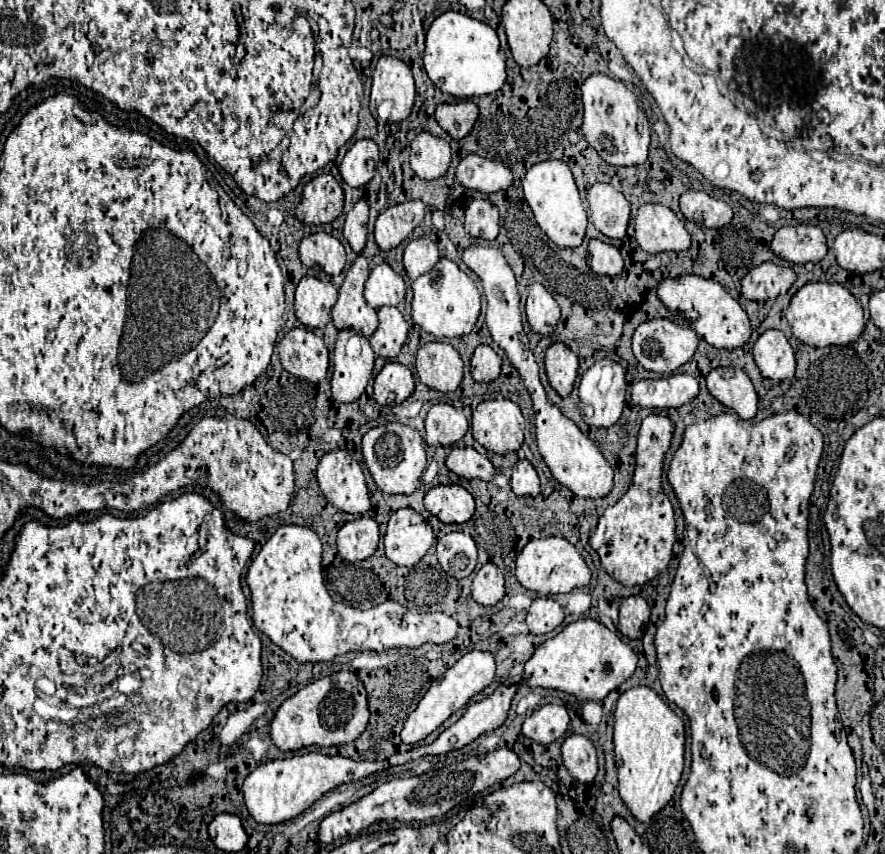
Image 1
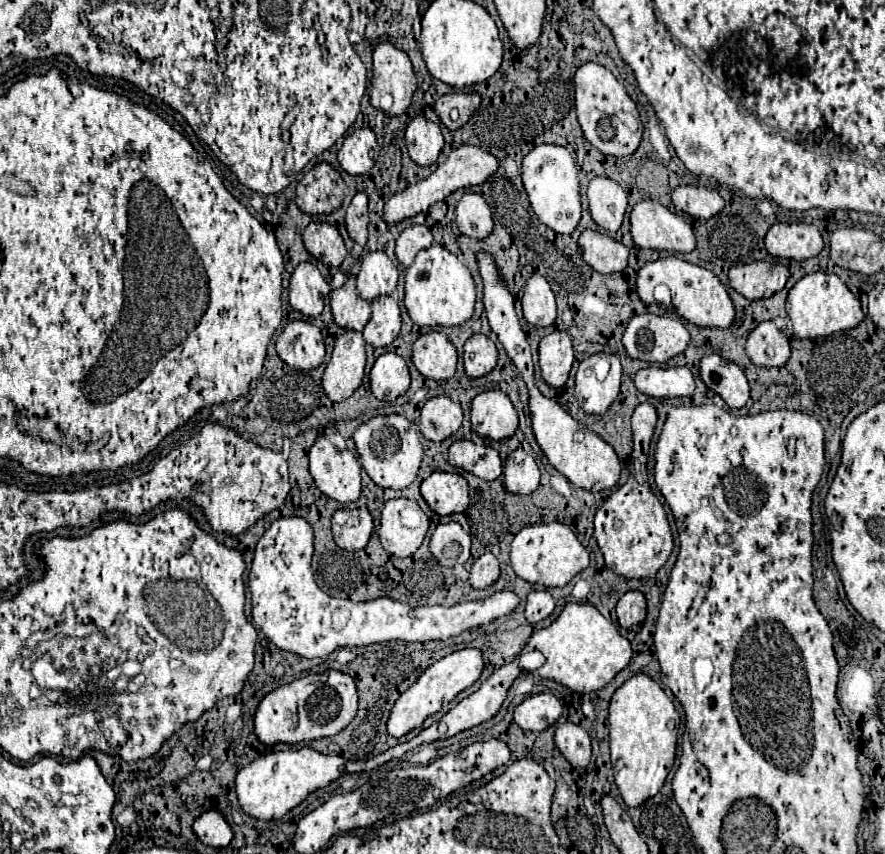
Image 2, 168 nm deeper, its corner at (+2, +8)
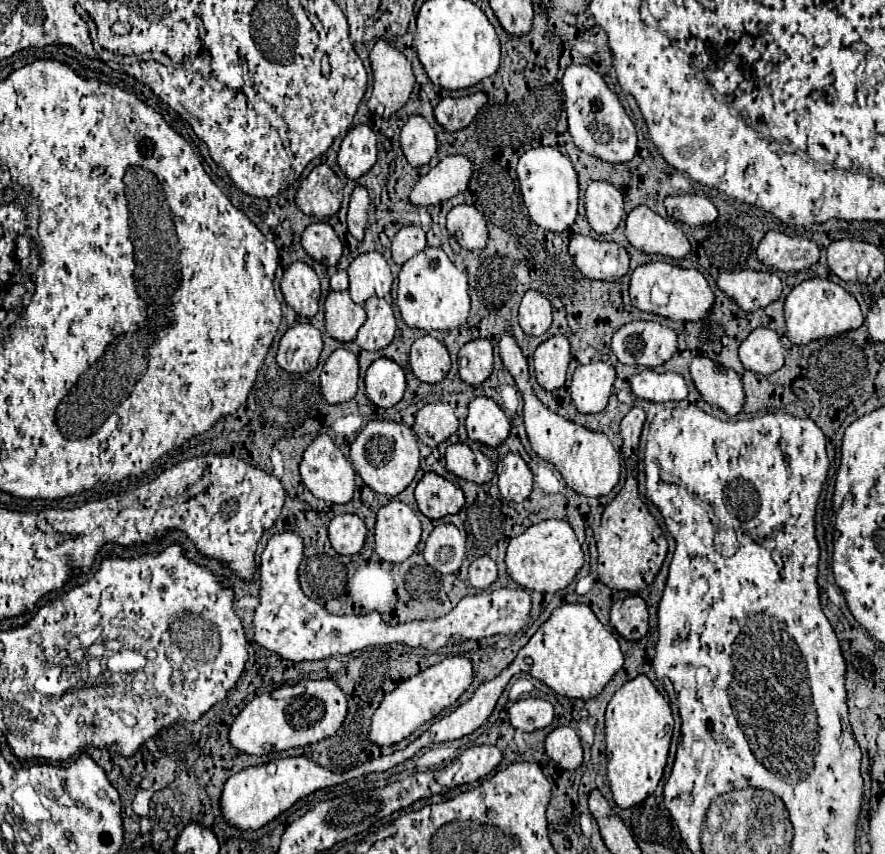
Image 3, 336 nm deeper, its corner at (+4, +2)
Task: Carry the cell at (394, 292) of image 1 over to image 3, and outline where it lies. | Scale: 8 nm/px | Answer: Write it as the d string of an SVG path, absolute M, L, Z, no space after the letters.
M366 252L356 256L348 266L350 298L364 304L370 296L386 296L392 286L392 272L380 252Z

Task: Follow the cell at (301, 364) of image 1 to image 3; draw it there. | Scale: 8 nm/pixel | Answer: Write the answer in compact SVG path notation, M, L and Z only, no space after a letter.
M306 322L286 330L280 340L276 362L286 372L310 372L316 368L322 352L322 334Z

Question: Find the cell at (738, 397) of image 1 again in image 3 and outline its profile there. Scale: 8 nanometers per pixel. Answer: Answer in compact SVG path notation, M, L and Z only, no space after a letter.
M700 356L692 360L690 374L696 390L710 406L724 410L728 416L736 416L742 410L744 390L740 376L734 370L714 364L706 356Z

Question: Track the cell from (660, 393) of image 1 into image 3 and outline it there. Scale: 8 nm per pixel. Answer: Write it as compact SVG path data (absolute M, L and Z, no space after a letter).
M644 370L630 380L630 388L636 398L650 402L668 402L668 400L684 400L688 396L686 382L680 374L662 372L656 374L652 370Z

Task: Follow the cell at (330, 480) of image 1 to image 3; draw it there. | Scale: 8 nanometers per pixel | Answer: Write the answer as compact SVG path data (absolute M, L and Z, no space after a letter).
M320 434L302 454L300 460L300 476L306 488L320 500L330 504L346 504L352 500L354 486L356 486L356 472L352 464L346 460L346 456L340 452L340 448L330 440L328 434Z

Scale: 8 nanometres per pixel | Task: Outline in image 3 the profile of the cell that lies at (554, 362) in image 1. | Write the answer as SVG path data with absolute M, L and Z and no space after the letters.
M552 336L542 342L532 356L532 364L536 380L544 390L562 388L570 364L568 340L564 336Z

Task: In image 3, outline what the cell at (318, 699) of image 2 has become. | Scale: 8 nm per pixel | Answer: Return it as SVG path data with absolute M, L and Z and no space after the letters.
M332 680L306 682L306 692L300 696L274 700L270 694L260 694L244 706L244 710L230 724L228 742L246 754L266 756L296 746L308 746L332 736L344 722L348 712L344 692Z

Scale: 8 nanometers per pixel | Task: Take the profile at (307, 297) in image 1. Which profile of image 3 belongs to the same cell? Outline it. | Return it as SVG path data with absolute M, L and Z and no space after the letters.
M294 262L284 270L280 280L280 288L284 300L290 308L302 318L312 318L318 312L318 298L320 298L320 280L316 272L304 264Z

